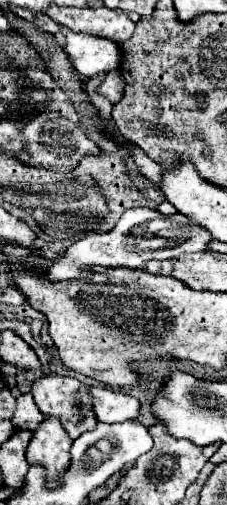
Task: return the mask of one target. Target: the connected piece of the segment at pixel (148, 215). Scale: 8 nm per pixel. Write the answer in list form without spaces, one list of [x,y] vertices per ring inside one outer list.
[[[137,207],[129,209],[121,215],[115,229],[109,233],[91,233],[83,239],[75,241],[65,255],[57,255],[53,259],[47,259],[45,267],[21,267],[21,271],[35,273],[47,283],[61,283],[69,279],[81,279],[87,277],[93,267],[105,267],[105,269],[145,269],[145,263],[151,259],[173,259],[181,253],[197,253],[207,251],[211,243],[211,233],[201,227],[199,223],[193,223],[185,217],[185,225],[175,225],[175,221],[167,217],[155,215],[155,209],[149,207]]]

